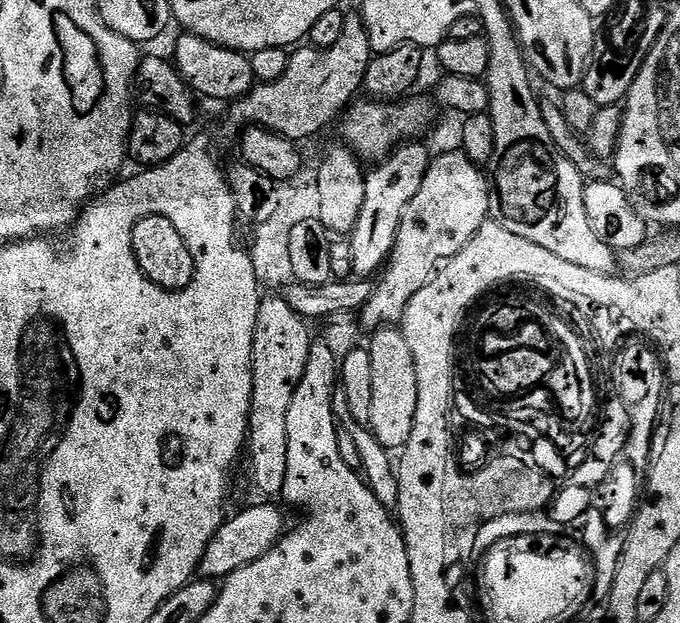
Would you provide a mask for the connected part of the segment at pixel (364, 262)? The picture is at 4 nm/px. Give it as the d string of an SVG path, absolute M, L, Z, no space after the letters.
M405 142L388 157L377 163L373 172L369 171L365 178L365 204L361 216L350 233L352 253L354 254L353 273L379 273L388 262L388 256L398 234L398 226L402 222L402 210L418 194L418 186L422 186L422 178L430 163L430 155L420 142Z

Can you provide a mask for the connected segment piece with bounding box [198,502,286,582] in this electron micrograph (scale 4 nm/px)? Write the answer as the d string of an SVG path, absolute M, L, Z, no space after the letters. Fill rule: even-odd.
M260 502L253 508L244 508L237 516L229 515L224 525L214 534L214 538L208 543L206 554L202 558L198 572L201 577L213 582L223 581L225 576L234 574L234 570L242 570L250 562L262 558L271 548L277 544L286 531L284 525L283 507L275 508L275 503Z

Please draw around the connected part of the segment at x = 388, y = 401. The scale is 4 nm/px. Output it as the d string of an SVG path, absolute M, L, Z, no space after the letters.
M389 326L371 333L372 344L367 345L374 377L374 399L370 410L370 422L367 427L372 436L384 448L403 450L410 442L410 430L414 430L414 414L418 410L418 370L414 370L414 354L410 354L410 345L406 342L399 327Z

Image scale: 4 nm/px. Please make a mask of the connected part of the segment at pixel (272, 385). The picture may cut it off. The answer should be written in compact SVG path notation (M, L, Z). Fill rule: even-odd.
M265 295L261 299L252 347L252 409L248 419L246 456L252 459L252 484L264 498L279 497L284 491L287 410L306 370L307 356L314 341L312 336L308 337L307 327L304 317L285 302L283 295Z

